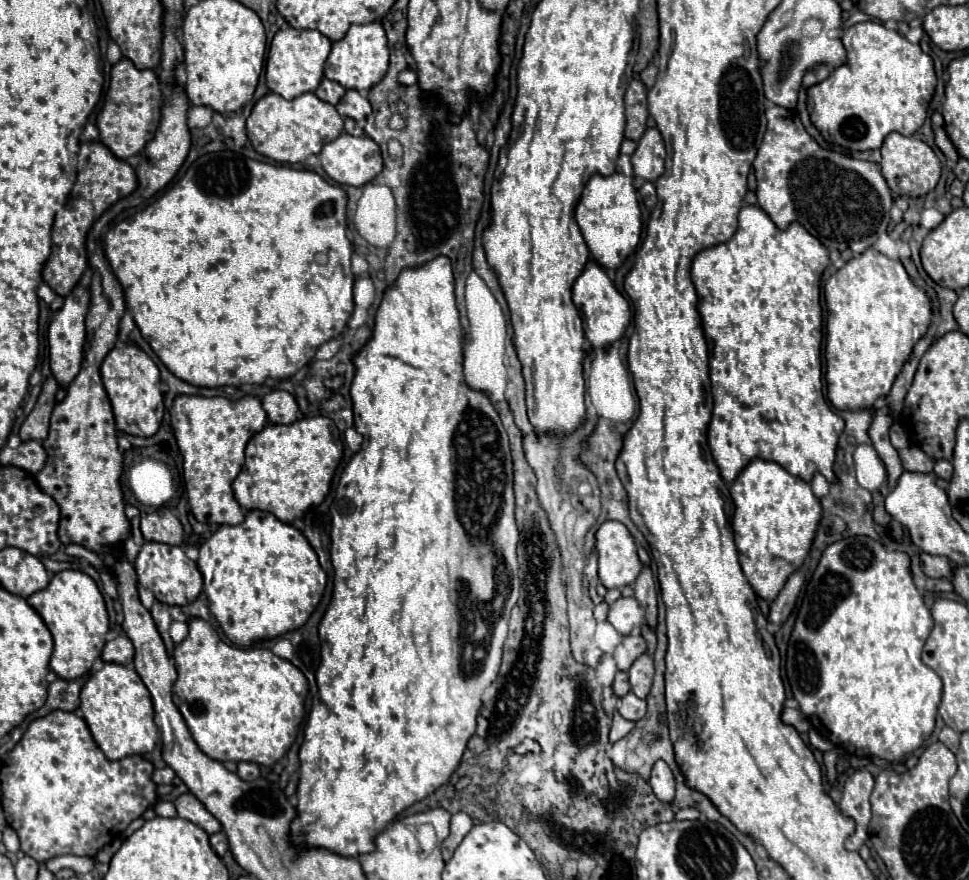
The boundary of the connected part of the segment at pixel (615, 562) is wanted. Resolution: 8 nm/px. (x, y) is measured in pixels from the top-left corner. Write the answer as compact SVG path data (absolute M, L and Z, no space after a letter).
M608 520L596 534L598 576L606 588L622 588L632 584L642 570L632 534L622 522Z

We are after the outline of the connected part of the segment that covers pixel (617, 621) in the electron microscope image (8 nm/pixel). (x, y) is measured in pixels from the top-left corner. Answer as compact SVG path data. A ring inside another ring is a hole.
M618 598L608 612L608 622L616 628L618 634L628 636L646 622L644 608L638 604L636 598Z

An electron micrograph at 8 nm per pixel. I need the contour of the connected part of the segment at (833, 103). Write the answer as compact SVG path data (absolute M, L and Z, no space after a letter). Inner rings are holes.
M862 22L848 28L842 36L848 50L848 60L844 66L836 68L828 80L808 88L808 110L814 126L822 132L824 140L852 148L852 150L872 150L880 148L890 132L900 132L902 136L914 134L926 120L926 108L932 100L936 88L936 74L932 58L920 50L918 44L910 44L896 30L884 28L880 22Z

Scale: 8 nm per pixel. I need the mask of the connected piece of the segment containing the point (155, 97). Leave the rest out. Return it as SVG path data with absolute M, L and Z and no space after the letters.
M122 58L120 62L112 66L110 88L106 92L104 106L96 120L98 130L100 130L100 140L120 160L126 160L138 154L146 146L146 140L152 136L154 128L158 128L160 108L162 108L162 86L160 86L160 78L156 76L156 72L138 70L132 64L132 60Z

